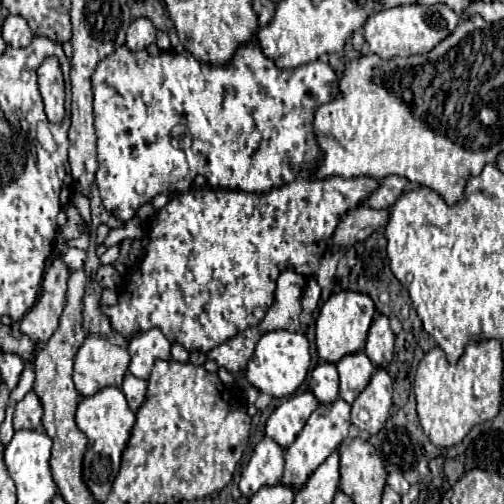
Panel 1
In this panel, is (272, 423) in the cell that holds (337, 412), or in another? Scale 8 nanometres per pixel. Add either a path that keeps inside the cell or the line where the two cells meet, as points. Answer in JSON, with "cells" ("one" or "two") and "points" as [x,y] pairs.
{"cells":"two","points":[[285,449],[293,444],[295,438],[301,433],[307,420],[311,417],[311,414],[320,405]]}

